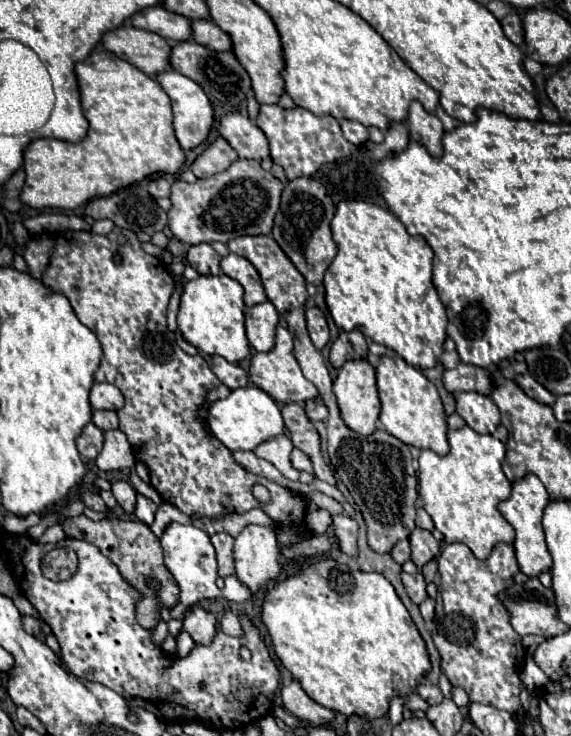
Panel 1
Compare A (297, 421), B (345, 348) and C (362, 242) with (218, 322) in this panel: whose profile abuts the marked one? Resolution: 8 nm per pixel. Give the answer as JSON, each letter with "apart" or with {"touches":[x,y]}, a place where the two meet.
{"A":"apart","B":"apart","C":"apart"}

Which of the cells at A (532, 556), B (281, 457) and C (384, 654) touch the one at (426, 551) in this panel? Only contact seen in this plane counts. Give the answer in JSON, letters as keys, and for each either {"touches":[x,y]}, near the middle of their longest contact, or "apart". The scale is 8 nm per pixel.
{"A":"apart","B":"apart","C":"apart"}

